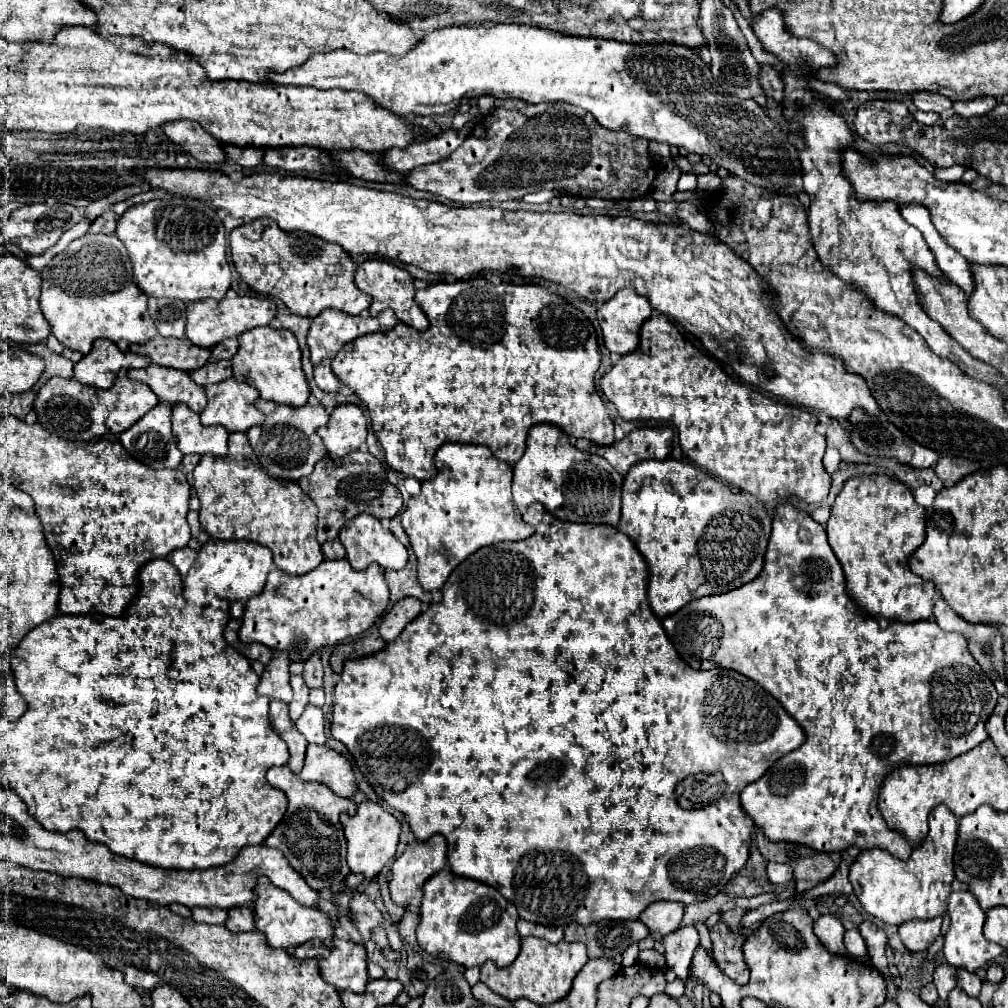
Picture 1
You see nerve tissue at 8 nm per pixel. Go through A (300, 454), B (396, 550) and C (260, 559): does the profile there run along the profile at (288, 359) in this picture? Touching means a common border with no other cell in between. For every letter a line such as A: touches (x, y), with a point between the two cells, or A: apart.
A: touches (292, 405)
B: apart
C: apart

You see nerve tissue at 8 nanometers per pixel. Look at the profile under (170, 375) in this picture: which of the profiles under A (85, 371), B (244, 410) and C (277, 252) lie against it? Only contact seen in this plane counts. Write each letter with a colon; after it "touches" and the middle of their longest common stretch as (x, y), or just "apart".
A: touches (139, 368)
B: touches (206, 400)
C: apart

